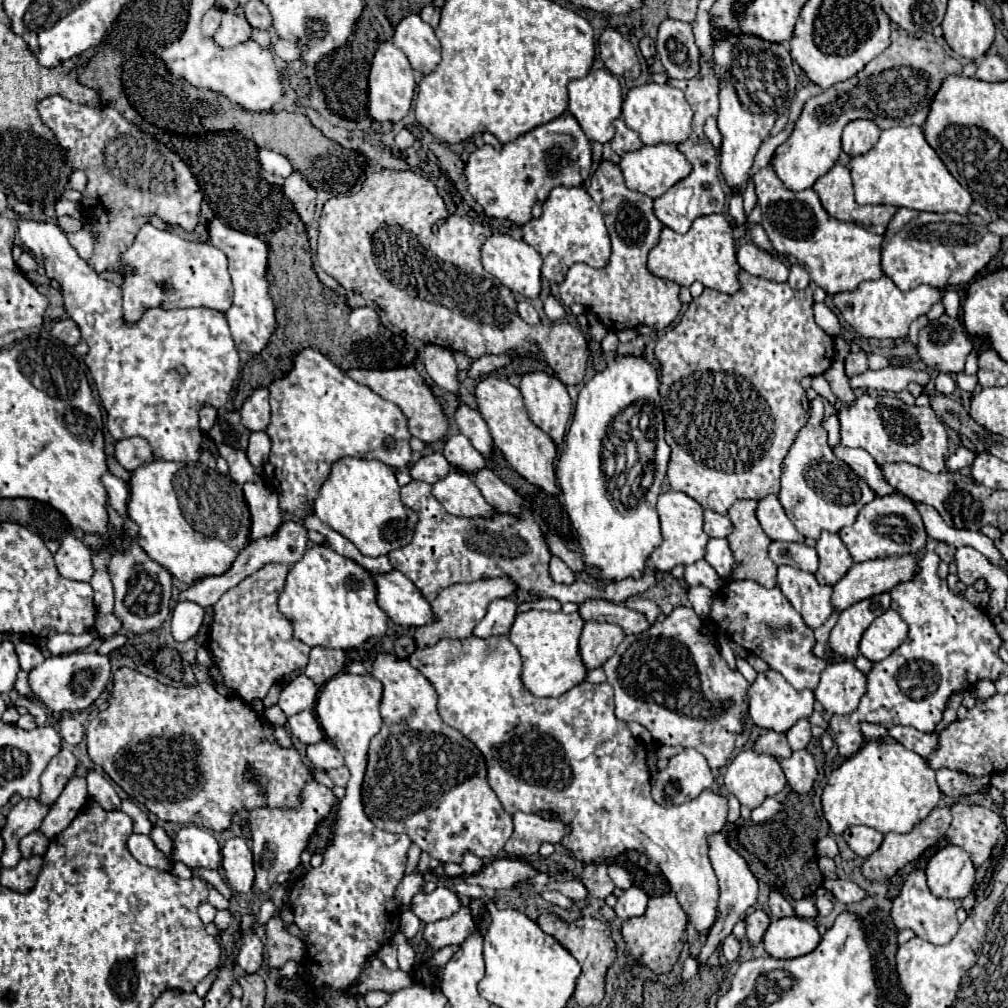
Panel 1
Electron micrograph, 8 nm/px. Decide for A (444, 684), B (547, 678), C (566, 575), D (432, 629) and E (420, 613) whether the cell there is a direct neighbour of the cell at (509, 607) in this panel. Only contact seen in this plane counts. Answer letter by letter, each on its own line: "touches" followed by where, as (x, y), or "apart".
A: touches (488, 637)
B: touches (512, 622)
C: apart
D: touches (486, 611)
E: apart

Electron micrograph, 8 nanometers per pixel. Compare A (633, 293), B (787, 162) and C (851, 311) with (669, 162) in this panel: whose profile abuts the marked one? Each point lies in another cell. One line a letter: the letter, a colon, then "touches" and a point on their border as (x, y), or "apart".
A: touches (628, 187)
B: apart
C: apart

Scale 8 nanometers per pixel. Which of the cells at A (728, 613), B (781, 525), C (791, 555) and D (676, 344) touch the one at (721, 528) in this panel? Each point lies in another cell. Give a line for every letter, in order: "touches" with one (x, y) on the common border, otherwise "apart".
A: apart
B: apart
C: apart
D: touches (715, 511)

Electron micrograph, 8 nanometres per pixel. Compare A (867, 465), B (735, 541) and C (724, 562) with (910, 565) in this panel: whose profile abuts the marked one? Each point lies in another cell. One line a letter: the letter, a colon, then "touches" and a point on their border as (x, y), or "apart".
A: apart
B: apart
C: apart

